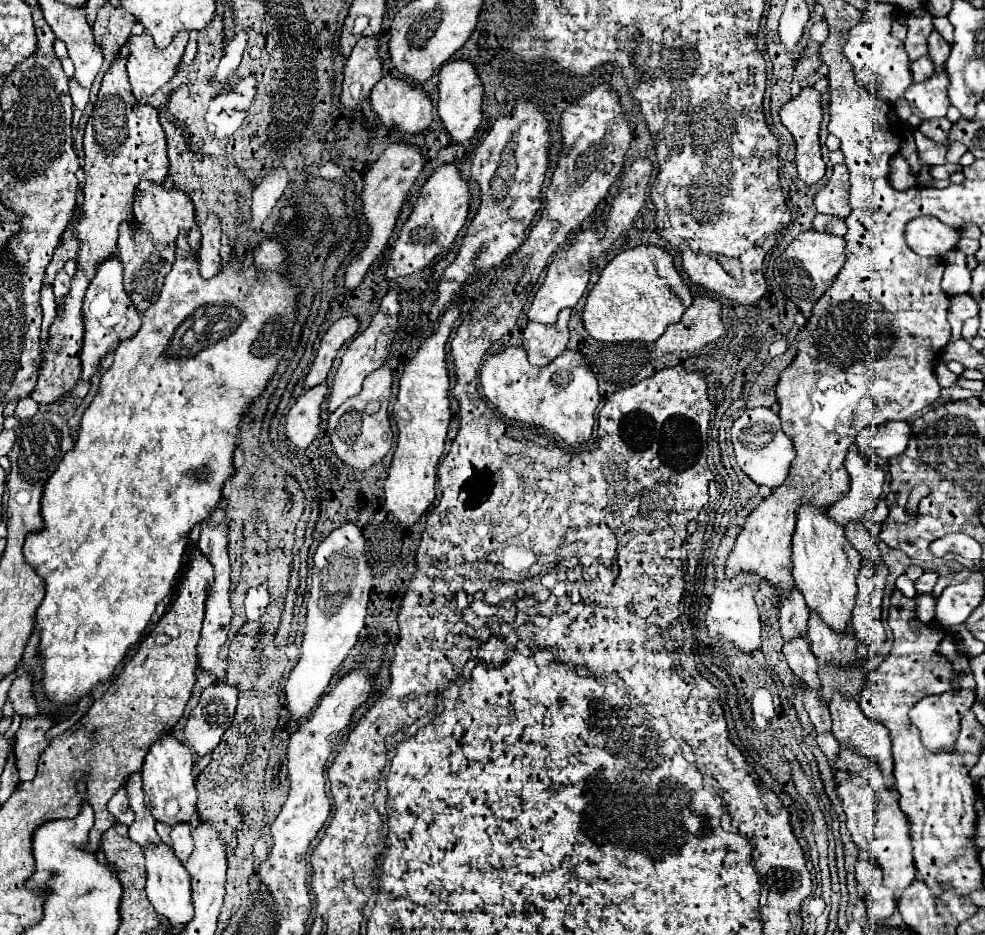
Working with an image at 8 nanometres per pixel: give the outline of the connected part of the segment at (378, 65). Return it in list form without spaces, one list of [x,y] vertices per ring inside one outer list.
[[[364,37],[356,43],[344,67],[344,85],[340,103],[354,109],[362,103],[372,87],[382,79],[382,59],[378,55],[378,37]]]

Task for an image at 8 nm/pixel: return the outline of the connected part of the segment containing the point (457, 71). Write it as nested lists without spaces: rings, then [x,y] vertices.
[[[456,59],[442,67],[438,83],[438,115],[448,133],[452,135],[452,139],[466,141],[476,133],[482,121],[482,97],[484,97],[484,87],[474,63],[466,59]]]

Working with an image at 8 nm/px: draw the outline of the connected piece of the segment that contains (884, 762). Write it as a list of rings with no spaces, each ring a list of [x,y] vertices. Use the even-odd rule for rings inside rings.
[[[836,693],[834,699],[828,703],[830,707],[830,715],[832,715],[832,735],[836,737],[836,741],[840,743],[840,747],[852,747],[852,751],[868,757],[870,761],[874,761],[874,765],[880,765],[880,771],[886,777],[892,777],[892,743],[890,743],[890,735],[888,729],[882,723],[872,721],[860,707],[856,701],[846,699],[842,693]]]

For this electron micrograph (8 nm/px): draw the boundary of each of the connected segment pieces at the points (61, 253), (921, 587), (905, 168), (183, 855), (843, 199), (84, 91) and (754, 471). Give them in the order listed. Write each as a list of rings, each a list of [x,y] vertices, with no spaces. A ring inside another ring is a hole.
[[[76,237],[61,240],[46,269],[43,278],[44,287],[50,287],[53,284],[56,274],[60,273],[60,269],[64,269],[67,260],[72,259],[74,263],[78,263],[78,249],[80,249],[80,243],[76,241]]]
[[[924,573],[914,585],[916,585],[916,593],[930,593],[932,591],[932,587],[936,585],[936,581],[938,581],[938,575],[936,573]]]
[[[896,153],[896,157],[892,157],[892,161],[890,161],[890,175],[888,175],[888,181],[890,181],[890,183],[894,185],[894,189],[898,189],[898,191],[904,191],[906,187],[918,185],[916,177],[914,177],[912,171],[910,171],[908,161],[906,161],[900,153]]]
[[[182,823],[182,825],[172,827],[172,841],[174,841],[174,855],[184,863],[194,849],[192,835],[190,835],[190,825]]]
[[[834,165],[832,177],[814,197],[814,205],[816,205],[818,213],[846,219],[848,213],[850,213],[848,187],[850,187],[850,183],[848,183],[846,165]]]
[[[71,78],[69,83],[69,93],[73,105],[83,111],[89,102],[89,89],[82,87],[75,78]]]
[[[768,407],[748,409],[740,419],[734,421],[732,447],[734,447],[734,455],[736,455],[740,469],[756,485],[766,485],[770,489],[778,487],[788,477],[790,463],[794,461],[794,455],[796,455],[790,437],[786,437],[780,429],[780,417]]]

